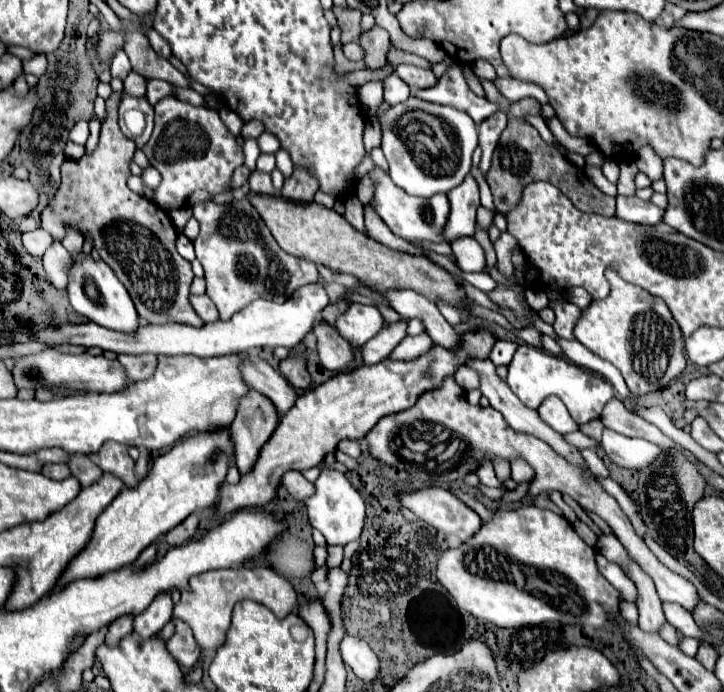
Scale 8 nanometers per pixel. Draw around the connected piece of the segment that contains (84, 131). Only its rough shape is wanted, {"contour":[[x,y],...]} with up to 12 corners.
{"contour":[[78,122],[70,132],[70,140],[86,144],[88,122]]}

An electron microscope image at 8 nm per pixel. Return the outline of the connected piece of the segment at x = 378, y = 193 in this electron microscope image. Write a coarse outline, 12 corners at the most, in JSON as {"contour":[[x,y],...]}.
{"contour":[[374,168],[372,210],[404,240],[442,242],[446,194],[410,196]]}

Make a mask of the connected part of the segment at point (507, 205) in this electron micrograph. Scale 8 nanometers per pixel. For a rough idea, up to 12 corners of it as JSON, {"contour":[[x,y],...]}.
{"contour":[[512,120],[486,182],[500,214],[530,182],[550,182],[582,212],[614,216],[602,194],[538,130]]}

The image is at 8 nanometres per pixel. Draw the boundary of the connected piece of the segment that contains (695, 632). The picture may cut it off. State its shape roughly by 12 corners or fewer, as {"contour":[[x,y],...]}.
{"contour":[[662,602],[666,622],[682,636],[700,638],[700,630],[680,604]]}

